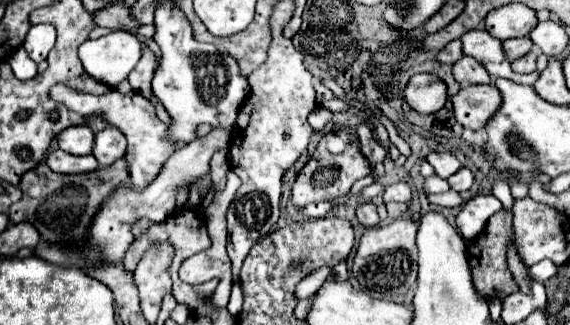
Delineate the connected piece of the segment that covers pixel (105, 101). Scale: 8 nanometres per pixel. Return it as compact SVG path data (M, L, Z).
M54 85L50 89L52 99L64 103L68 109L76 111L78 115L84 117L100 117L100 119L108 119L112 113L112 127L118 127L122 133L128 135L128 151L126 151L126 163L128 163L128 171L130 171L130 181L128 187L142 191L144 187L148 187L158 171L162 169L162 165L166 163L166 159L178 149L172 141L166 141L166 125L156 117L156 111L152 107L152 103L146 97L138 97L136 101L130 95L122 95L120 91L112 89L112 93L104 93L104 95L88 95L88 93L78 93L66 85Z

